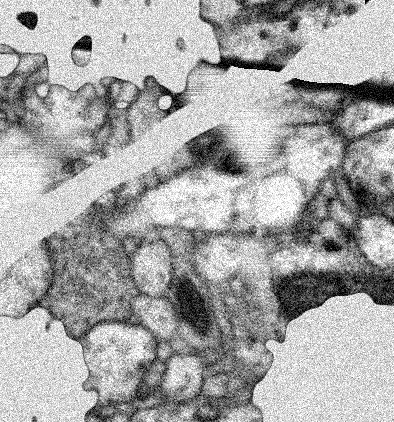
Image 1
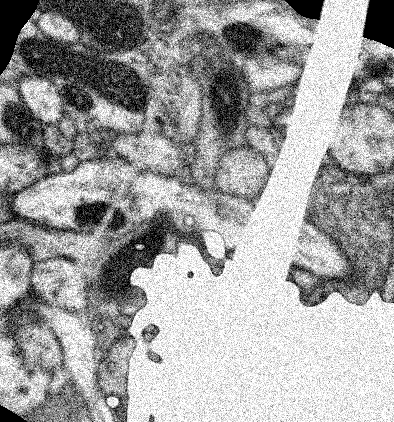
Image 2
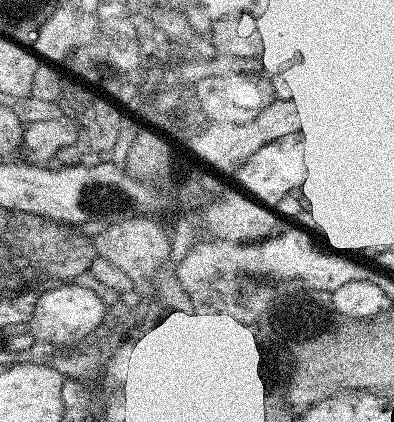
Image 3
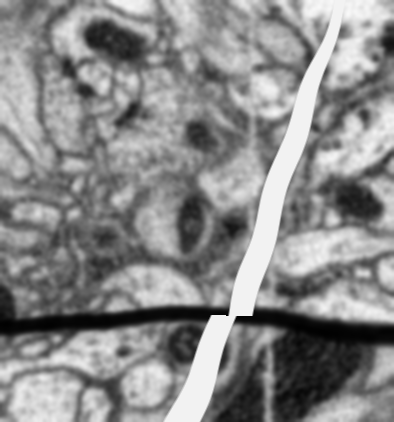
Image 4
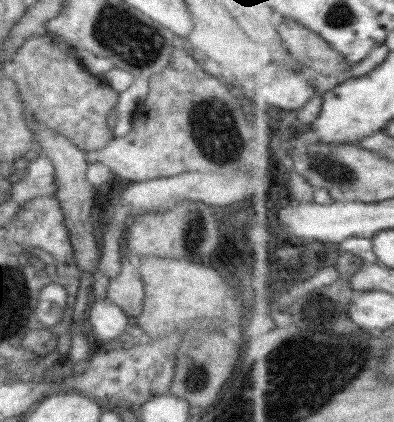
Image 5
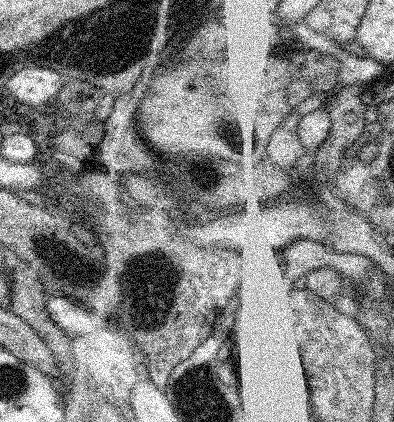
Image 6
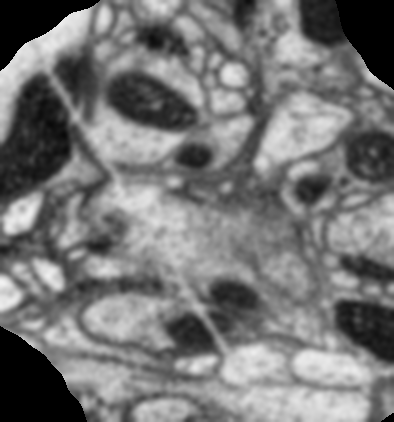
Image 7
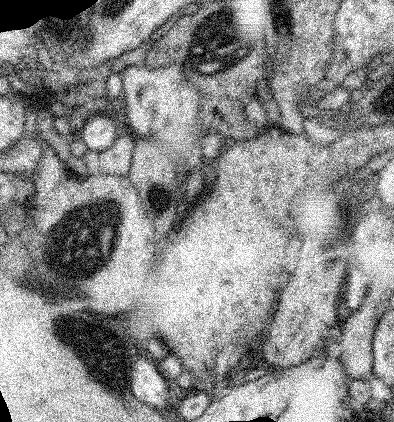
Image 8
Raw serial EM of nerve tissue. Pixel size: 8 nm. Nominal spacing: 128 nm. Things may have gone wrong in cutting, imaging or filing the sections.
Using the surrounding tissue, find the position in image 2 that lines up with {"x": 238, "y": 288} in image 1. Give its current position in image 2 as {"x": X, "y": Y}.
{"x": 174, "y": 121}

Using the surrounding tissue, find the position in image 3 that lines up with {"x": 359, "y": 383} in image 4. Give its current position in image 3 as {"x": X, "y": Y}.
{"x": 310, "y": 387}

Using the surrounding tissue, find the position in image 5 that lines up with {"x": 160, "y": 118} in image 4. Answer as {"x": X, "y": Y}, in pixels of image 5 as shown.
{"x": 174, "y": 111}

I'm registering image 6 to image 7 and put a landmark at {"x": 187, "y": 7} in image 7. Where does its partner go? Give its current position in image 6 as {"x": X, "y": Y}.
{"x": 341, "y": 49}

